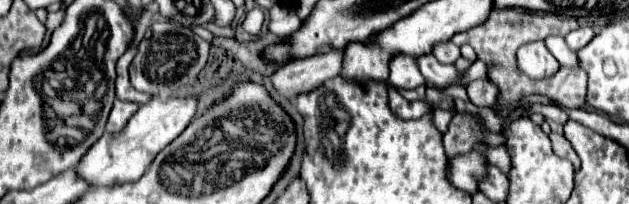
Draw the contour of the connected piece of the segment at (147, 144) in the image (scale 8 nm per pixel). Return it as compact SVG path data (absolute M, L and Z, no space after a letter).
M198 96L168 98L168 100L152 98L150 102L138 108L138 112L130 118L130 122L122 132L110 136L104 134L88 150L88 154L78 164L78 174L88 182L92 182L92 186L136 182L146 172L146 168L156 158L156 154L186 130L186 126L196 116L196 110L198 110Z

